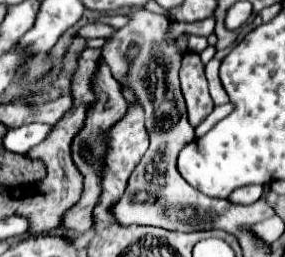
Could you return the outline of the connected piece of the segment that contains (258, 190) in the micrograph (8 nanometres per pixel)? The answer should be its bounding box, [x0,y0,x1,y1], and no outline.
[229,186,263,204]

